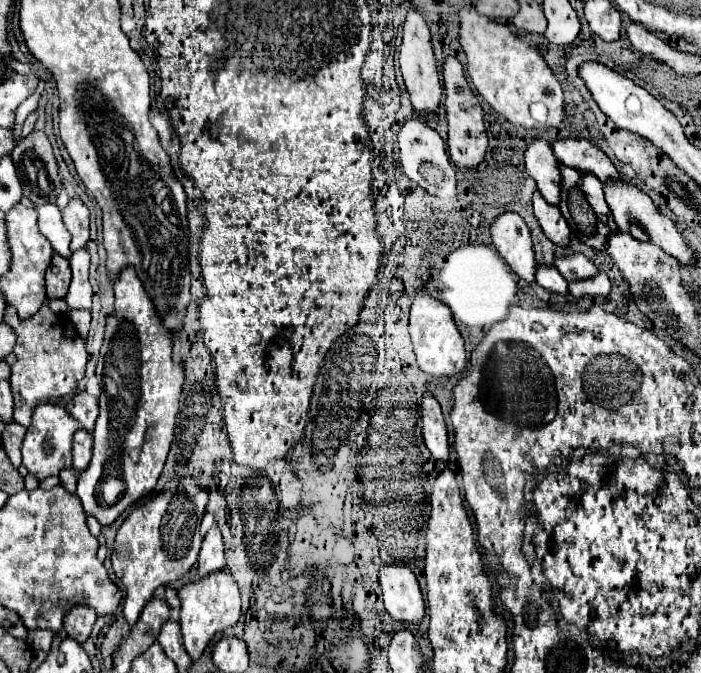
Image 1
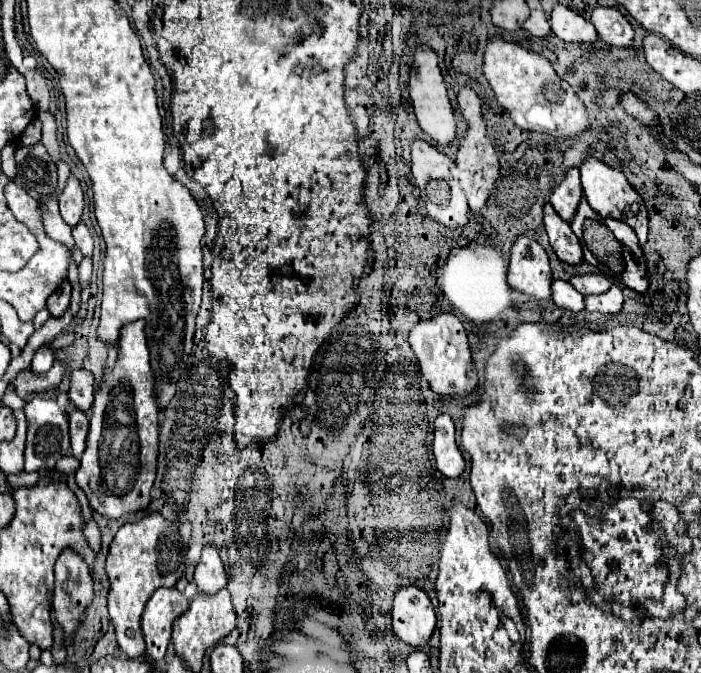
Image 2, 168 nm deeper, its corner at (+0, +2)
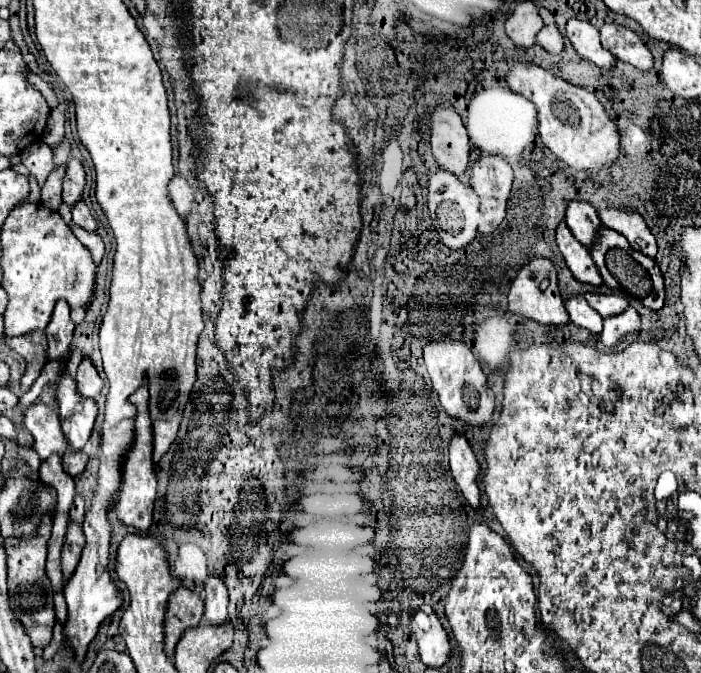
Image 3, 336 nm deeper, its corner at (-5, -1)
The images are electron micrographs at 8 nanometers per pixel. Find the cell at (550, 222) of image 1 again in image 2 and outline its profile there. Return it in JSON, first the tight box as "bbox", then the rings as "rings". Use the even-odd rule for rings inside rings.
{"bbox":[545,203,583,265],"rings":[[[547,203],[545,205],[545,229],[549,235],[549,243],[555,251],[555,255],[569,263],[569,265],[579,265],[583,263],[583,251],[581,251],[581,243],[579,239],[573,235],[569,223],[565,223],[557,211],[553,211],[553,207]]]}

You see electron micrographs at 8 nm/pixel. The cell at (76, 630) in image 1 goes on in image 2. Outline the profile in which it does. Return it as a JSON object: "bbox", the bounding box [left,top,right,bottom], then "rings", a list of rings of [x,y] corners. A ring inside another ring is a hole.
{"bbox":[53,551,93,645],"rings":[[[63,551],[55,563],[53,609],[65,631],[65,645],[71,645],[71,637],[91,599],[93,579],[89,575],[89,567],[77,551]]]}

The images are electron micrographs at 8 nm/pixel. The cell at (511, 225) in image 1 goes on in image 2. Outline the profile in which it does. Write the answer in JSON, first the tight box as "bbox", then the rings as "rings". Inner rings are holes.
{"bbox":[507,237,551,299],"rings":[[[517,237],[511,247],[507,273],[511,289],[527,293],[535,299],[549,299],[551,281],[551,267],[543,247],[529,237]]]}

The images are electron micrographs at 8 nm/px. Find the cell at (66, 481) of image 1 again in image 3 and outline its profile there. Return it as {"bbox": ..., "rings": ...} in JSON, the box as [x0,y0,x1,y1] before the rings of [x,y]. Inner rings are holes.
{"bbox":[62,448,88,476],"rings":[[[72,448],[66,450],[66,454],[62,456],[62,464],[64,464],[64,470],[70,474],[70,476],[80,476],[86,468],[86,462],[88,462],[88,456],[84,452],[76,452]]]}

